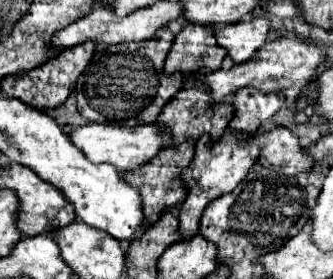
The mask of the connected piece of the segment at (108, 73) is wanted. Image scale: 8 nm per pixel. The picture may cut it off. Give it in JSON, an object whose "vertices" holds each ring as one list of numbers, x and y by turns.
{"vertices":[[153,39,137,43,107,45,95,51,91,63,77,81,75,97,79,113,91,123,139,125,153,123,169,99,183,87,183,73,167,75,163,71,171,41]]}

